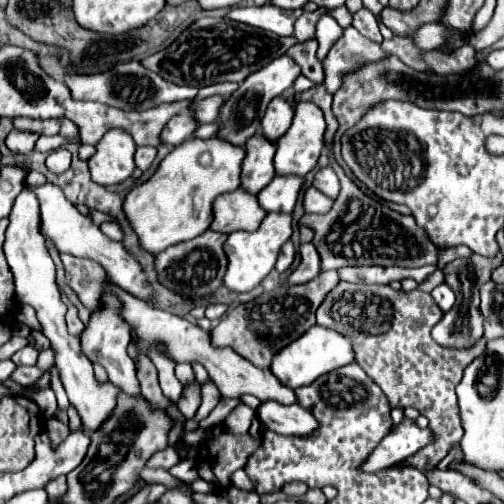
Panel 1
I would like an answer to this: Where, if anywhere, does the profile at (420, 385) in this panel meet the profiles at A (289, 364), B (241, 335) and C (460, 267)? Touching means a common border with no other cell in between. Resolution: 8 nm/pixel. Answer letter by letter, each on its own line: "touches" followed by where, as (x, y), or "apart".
A: touches (340, 334)
B: touches (323, 300)
C: touches (456, 347)

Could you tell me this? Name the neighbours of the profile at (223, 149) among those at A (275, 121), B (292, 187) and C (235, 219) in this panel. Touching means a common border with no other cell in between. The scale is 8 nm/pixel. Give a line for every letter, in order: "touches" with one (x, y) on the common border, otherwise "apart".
A: apart
B: apart
C: touches (213, 202)

